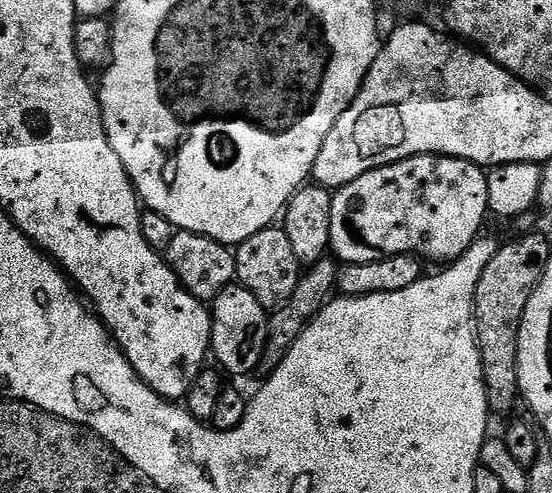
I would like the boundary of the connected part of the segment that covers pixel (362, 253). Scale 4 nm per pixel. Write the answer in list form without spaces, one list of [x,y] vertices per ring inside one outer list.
[[[416,155],[386,167],[376,167],[340,188],[331,205],[332,254],[341,263],[379,261],[392,255],[416,255],[448,265],[457,259],[482,234],[485,215],[490,214],[487,201],[488,174],[476,163],[450,155]]]

